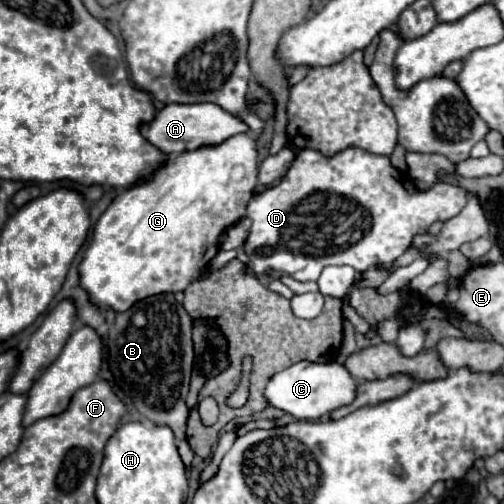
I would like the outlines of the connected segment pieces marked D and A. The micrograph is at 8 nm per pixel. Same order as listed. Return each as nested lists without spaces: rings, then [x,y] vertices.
[[[347,147],[347,149],[343,149],[343,151],[339,151],[339,153],[331,155],[331,157],[325,157],[323,153],[319,153],[319,151],[315,151],[315,149],[301,149],[301,153],[295,157],[293,165],[289,167],[289,171],[287,171],[287,175],[281,179],[281,183],[275,185],[275,187],[269,187],[269,189],[263,191],[263,193],[257,193],[257,195],[249,201],[247,217],[253,221],[253,225],[251,225],[249,237],[245,239],[245,241],[249,241],[249,243],[245,243],[243,249],[245,249],[245,253],[249,255],[249,261],[251,261],[251,265],[253,265],[253,271],[255,271],[257,275],[263,275],[263,273],[265,273],[265,275],[273,275],[273,279],[279,279],[281,275],[291,275],[291,277],[297,279],[297,281],[317,281],[319,275],[321,275],[321,271],[323,271],[327,265],[351,265],[357,273],[365,273],[365,271],[371,269],[373,265],[383,267],[383,269],[389,269],[391,263],[393,263],[395,259],[399,259],[399,257],[409,249],[411,239],[413,239],[415,235],[425,233],[435,221],[447,221],[447,219],[455,217],[455,215],[465,207],[465,203],[467,203],[467,191],[465,191],[463,187],[457,187],[457,185],[451,185],[451,183],[435,183],[433,187],[421,191],[421,189],[417,189],[415,183],[407,177],[407,173],[401,173],[399,169],[395,169],[395,167],[391,165],[389,157],[369,153],[369,151],[365,151],[365,149],[361,149],[361,147]]]
[[[171,103],[159,109],[149,123],[141,123],[141,135],[165,155],[177,155],[203,145],[217,145],[235,133],[249,131],[243,119],[219,109],[219,105],[179,105]]]

